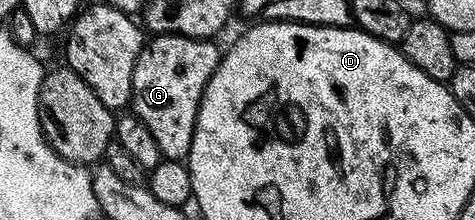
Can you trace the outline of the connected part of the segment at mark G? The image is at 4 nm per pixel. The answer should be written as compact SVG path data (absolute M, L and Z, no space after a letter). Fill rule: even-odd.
M153 34L138 53L130 111L150 129L163 158L187 160L202 93L220 64L222 51L214 44L212 39Z

